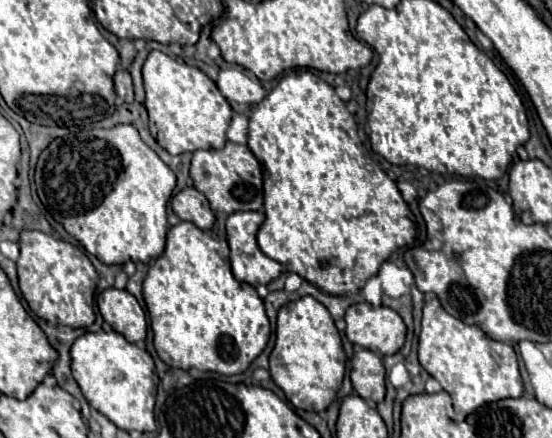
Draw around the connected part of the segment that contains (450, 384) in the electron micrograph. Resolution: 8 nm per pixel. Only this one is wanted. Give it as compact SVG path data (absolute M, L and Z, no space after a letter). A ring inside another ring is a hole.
M432 298L424 304L424 316L422 316L422 332L420 332L420 346L418 346L418 360L422 364L422 368L440 382L440 386L452 396L452 404L454 404L454 420L462 422L482 404L494 402L494 400L502 400L502 398L520 398L524 392L522 386L522 378L520 378L520 370L518 370L518 360L516 360L516 352L510 344L506 342L496 342L496 340L488 340L486 334L478 328L478 326L468 326L462 320L450 316L440 304L438 298Z

